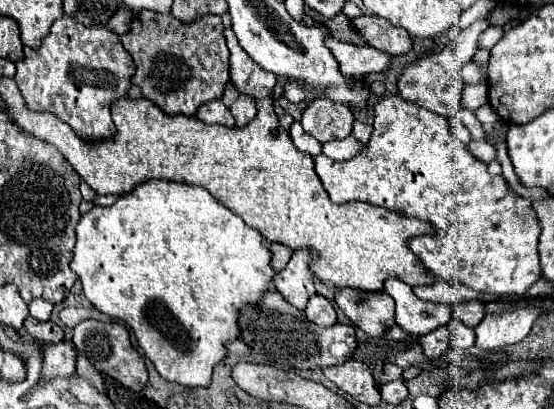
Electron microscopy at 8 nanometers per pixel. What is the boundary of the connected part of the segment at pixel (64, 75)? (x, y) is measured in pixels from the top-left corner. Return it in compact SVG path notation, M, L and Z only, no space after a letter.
M62 16L50 26L40 48L24 48L24 60L16 62L16 84L24 104L32 112L50 112L66 122L84 142L116 136L110 106L128 96L136 66L114 32L102 26L84 26L72 16Z

